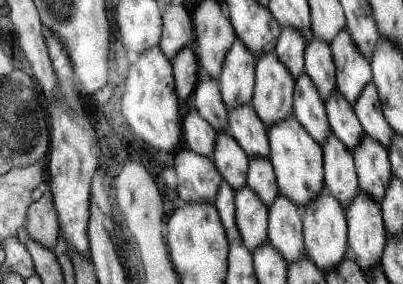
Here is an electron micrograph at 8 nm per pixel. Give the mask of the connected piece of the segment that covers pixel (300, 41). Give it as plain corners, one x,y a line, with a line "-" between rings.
282,28
274,49
282,65
297,80
305,72
305,39
303,35
292,28

